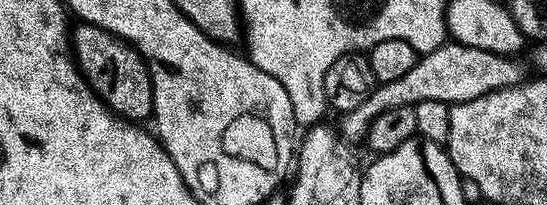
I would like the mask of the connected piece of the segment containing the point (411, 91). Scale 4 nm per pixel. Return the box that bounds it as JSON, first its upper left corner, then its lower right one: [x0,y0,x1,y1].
[338,42,524,142]

